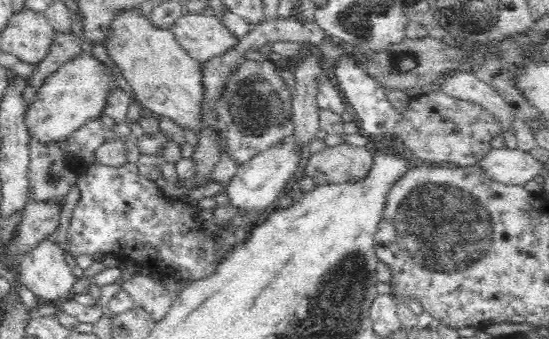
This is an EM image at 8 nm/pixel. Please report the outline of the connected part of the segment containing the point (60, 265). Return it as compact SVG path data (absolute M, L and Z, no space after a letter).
M44 237L21 254L20 282L42 301L62 302L72 294L76 282L57 242Z

